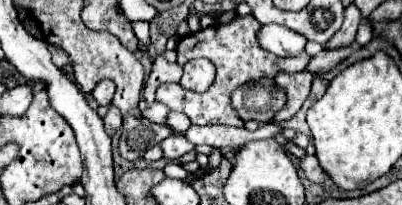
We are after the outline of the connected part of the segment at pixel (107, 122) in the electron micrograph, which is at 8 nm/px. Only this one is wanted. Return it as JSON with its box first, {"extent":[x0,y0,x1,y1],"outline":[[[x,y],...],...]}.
{"extent":[104,106,122,136],"outline":[[[112,106],[108,110],[108,114],[104,116],[104,130],[106,130],[108,136],[114,136],[120,126],[122,126],[122,114],[120,114],[120,110],[116,106]]]}

